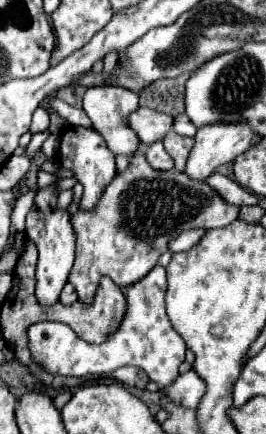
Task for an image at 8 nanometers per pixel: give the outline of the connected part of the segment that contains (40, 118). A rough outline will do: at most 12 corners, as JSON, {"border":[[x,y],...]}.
{"border":[[44,107],[36,109],[30,133],[46,131],[50,115]]}

